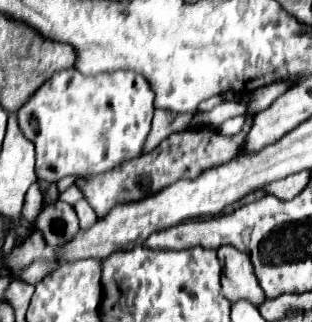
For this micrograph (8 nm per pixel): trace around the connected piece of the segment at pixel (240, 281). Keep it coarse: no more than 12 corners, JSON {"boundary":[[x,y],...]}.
{"boundary":[[217,249],[221,293],[231,303],[265,301],[245,253]]}

